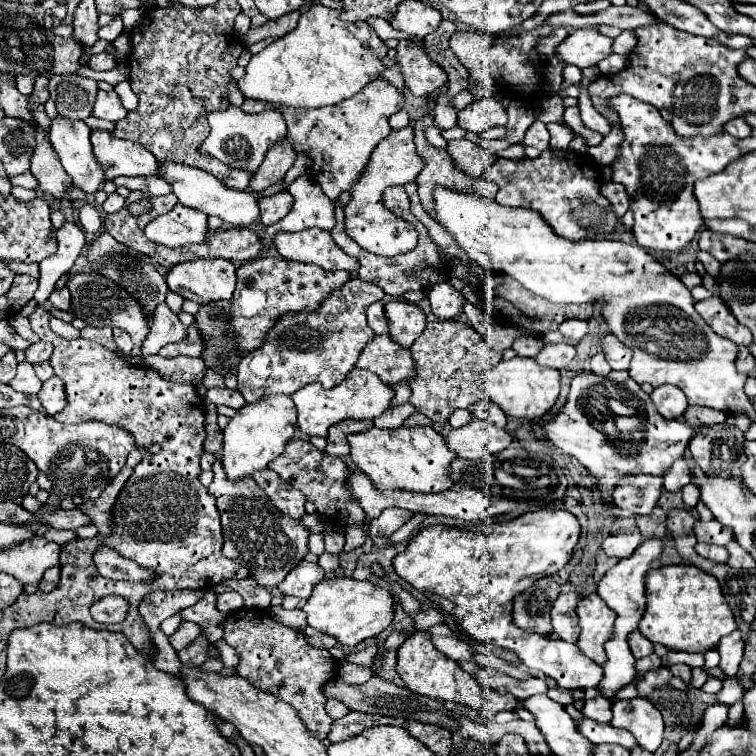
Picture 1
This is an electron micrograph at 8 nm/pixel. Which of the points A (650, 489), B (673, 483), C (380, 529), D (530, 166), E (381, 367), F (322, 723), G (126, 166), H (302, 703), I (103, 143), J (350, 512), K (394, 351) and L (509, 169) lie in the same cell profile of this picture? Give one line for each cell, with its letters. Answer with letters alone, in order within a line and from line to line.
A
B
C
D L
E K
F H
G I
J

